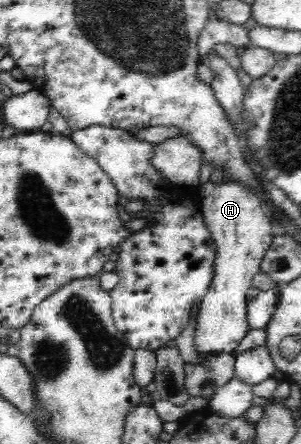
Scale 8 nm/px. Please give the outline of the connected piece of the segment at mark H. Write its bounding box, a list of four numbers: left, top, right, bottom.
[194,178,274,357]

